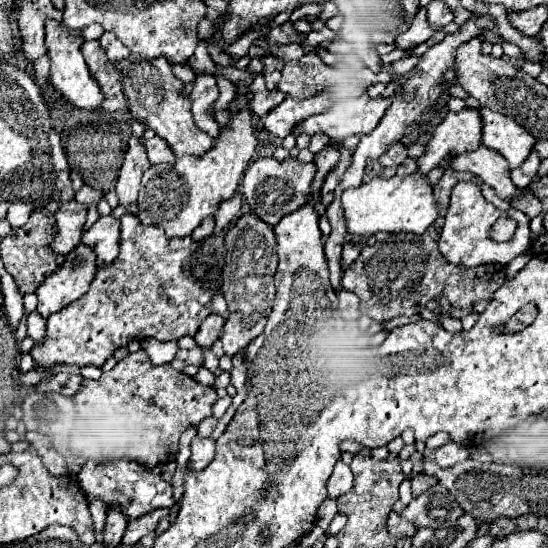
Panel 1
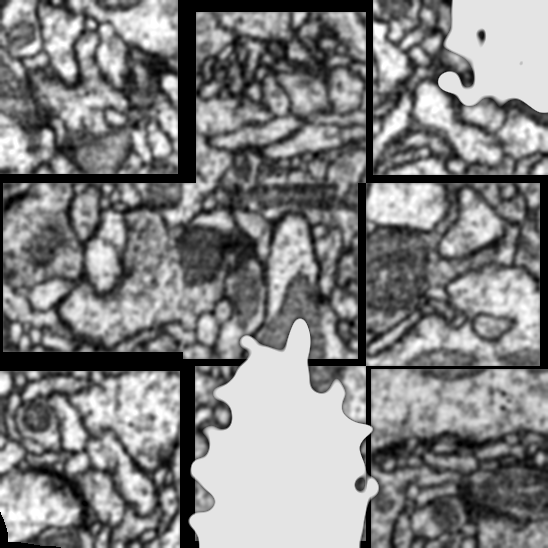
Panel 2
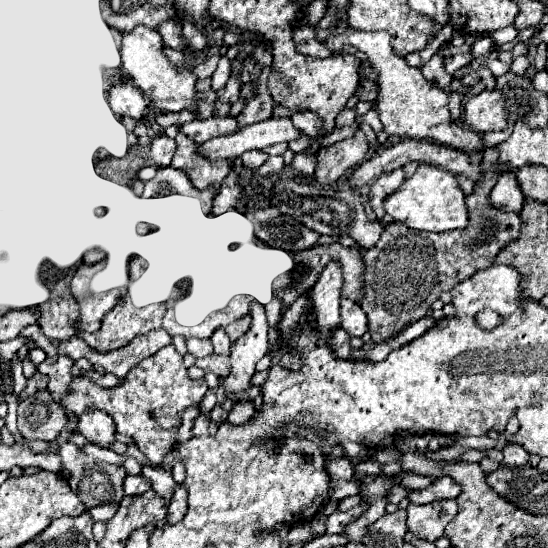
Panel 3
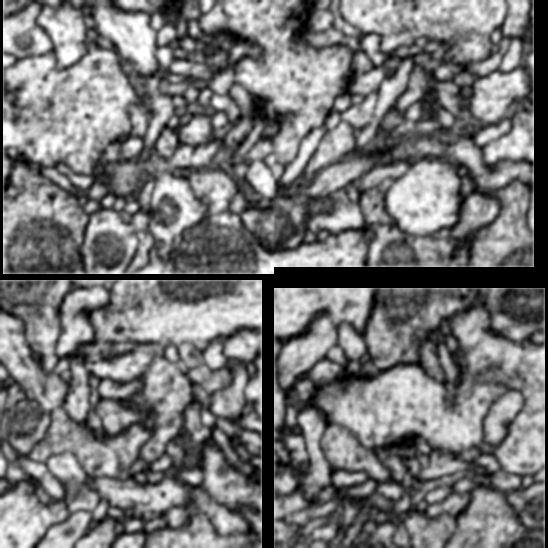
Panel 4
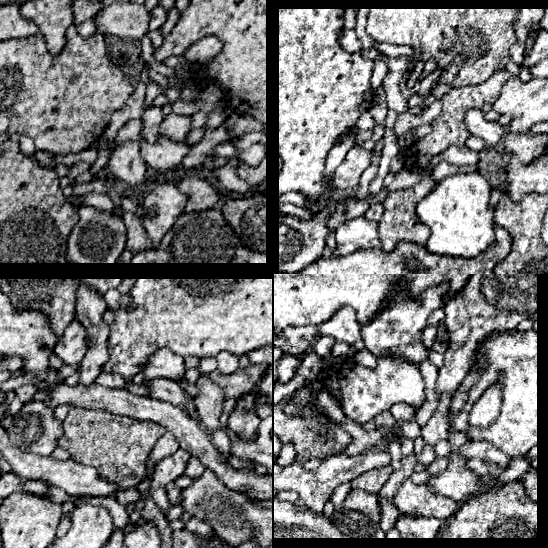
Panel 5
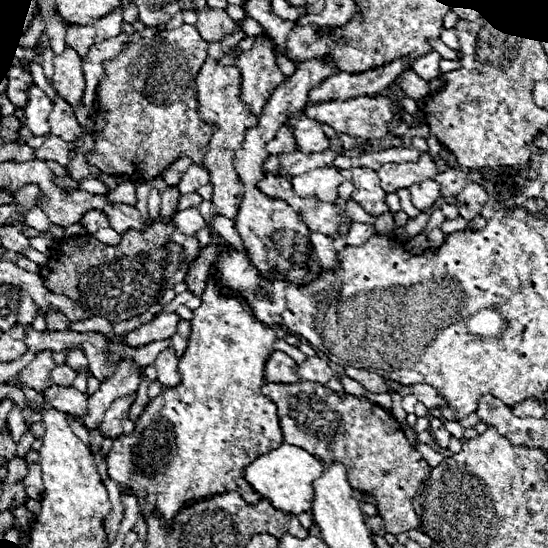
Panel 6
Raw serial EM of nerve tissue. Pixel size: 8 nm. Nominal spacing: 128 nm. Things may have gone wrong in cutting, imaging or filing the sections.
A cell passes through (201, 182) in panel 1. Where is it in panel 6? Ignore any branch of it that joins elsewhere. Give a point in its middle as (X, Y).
(322, 182)

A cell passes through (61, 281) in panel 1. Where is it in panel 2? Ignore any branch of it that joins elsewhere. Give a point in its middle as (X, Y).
(43, 297)

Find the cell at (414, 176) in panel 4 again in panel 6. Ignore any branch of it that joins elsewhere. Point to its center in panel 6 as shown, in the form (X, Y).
(284, 476)

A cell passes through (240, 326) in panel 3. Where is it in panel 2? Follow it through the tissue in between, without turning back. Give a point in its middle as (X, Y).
(222, 313)

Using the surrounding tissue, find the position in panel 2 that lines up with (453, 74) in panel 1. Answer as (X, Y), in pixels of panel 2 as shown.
(460, 65)

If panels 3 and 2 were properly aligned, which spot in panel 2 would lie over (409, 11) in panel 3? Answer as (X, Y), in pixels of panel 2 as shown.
(416, 2)

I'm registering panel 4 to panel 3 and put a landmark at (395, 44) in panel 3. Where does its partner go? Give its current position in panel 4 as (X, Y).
(380, 37)

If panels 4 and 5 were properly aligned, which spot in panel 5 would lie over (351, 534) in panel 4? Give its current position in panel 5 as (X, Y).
(344, 510)

